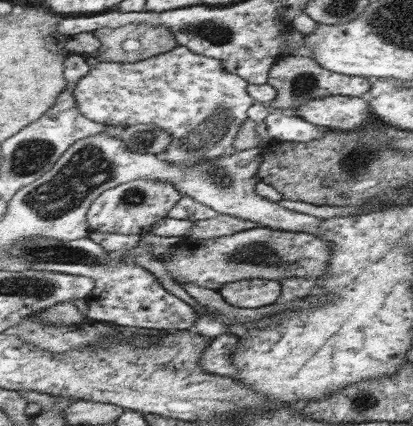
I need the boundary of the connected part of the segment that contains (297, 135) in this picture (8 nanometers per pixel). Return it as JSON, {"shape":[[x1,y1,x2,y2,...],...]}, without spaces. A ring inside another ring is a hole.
{"shape":[[269,114,264,120,266,133,270,137,289,142,306,142,314,138,322,138,328,129,316,126,300,117,284,117,278,114]]}

